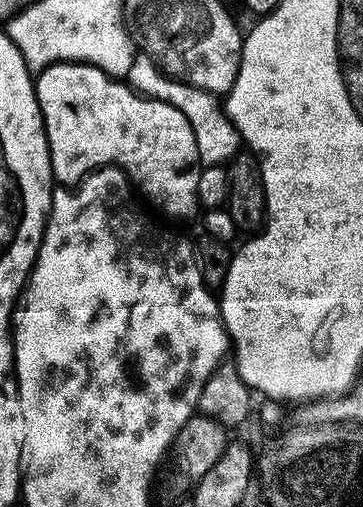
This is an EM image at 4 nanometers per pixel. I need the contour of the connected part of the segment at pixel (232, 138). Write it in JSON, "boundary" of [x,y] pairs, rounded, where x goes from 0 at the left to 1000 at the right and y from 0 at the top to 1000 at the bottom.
{"boundary":[[[380,103],[364,122],[364,130],[344,152],[350,164],[377,185],[405,193],[435,195],[441,201],[466,203],[523,237],[534,252],[537,280],[545,284],[545,300],[554,325],[603,327],[631,321],[658,298],[667,274],[631,237],[625,223],[598,201],[598,191],[570,178],[534,174],[532,168],[490,160],[444,138],[430,122],[408,107]]]}

